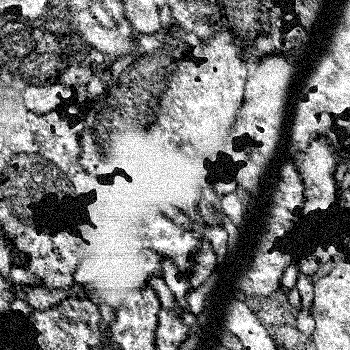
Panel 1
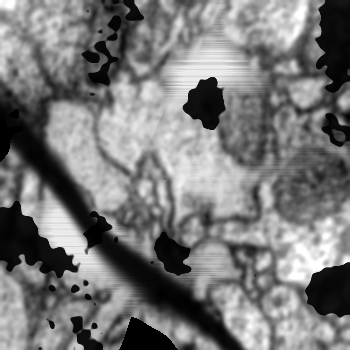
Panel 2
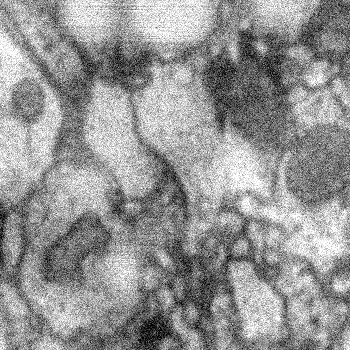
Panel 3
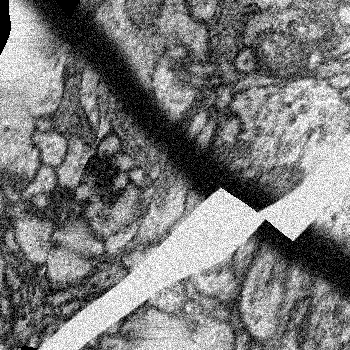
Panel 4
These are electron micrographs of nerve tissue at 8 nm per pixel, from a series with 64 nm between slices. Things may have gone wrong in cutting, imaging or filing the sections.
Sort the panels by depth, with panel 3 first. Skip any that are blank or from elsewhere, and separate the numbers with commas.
3, 2, 1, 4

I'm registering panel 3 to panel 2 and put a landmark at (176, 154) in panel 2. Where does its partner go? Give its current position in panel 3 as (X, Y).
(193, 169)

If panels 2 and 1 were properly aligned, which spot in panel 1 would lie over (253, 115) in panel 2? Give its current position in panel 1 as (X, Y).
(103, 122)

